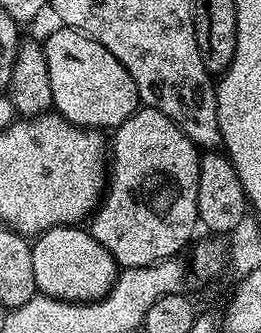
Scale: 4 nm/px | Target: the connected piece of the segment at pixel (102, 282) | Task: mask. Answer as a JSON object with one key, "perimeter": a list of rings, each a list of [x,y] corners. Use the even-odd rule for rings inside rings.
{"perimeter":[[[83,226],[51,227],[35,236],[30,246],[39,294],[52,299],[69,299],[71,303],[90,303],[93,299],[103,299],[116,284],[116,258],[94,238],[91,230]]]}

